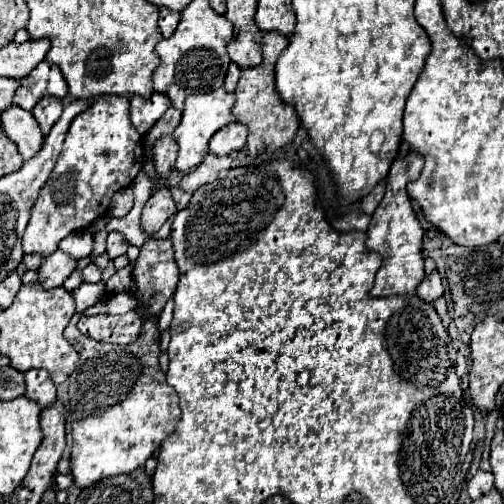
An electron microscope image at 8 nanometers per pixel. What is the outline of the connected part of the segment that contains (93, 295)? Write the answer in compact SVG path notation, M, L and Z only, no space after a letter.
M80 284L80 288L74 292L76 300L76 312L84 312L88 306L96 304L104 296L104 284Z

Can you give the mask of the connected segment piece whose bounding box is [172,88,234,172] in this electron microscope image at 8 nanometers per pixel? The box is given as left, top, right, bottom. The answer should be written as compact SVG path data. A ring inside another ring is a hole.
M218 88L214 92L208 94L200 94L200 96L188 96L184 102L184 114L180 124L176 126L172 138L178 142L178 158L176 158L176 170L180 172L190 172L192 168L196 168L202 158L208 152L208 142L214 136L216 130L220 130L222 126L228 126L234 122L230 108L234 104L234 94L226 92L224 88Z

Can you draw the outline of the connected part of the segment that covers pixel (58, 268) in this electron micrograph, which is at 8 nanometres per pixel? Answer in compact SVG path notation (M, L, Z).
M56 250L48 258L44 258L44 262L40 264L38 282L40 282L40 286L44 286L44 290L62 286L62 282L70 276L70 272L74 268L76 268L76 260L64 252Z

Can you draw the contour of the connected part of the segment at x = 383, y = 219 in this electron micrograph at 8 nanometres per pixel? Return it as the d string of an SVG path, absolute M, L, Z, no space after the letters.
M406 152L398 156L390 166L390 172L386 178L386 194L380 206L376 208L376 212L372 214L366 246L368 250L378 252L382 256L382 266L376 272L376 282L370 292L372 298L384 298L384 296L396 296L396 294L414 296L416 286L424 280L424 258L422 258L424 230L414 216L414 208L406 192L406 184L420 176L422 164L424 160L420 158L420 154Z

